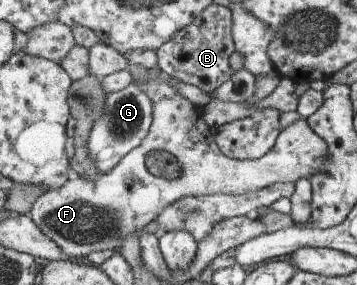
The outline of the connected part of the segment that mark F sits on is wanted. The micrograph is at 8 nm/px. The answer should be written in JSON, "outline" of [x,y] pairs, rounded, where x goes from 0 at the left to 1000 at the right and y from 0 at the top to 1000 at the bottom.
{"outline":[[[443,235],[429,239],[426,246],[415,246],[415,260],[423,263],[412,270],[403,284],[392,284],[389,277],[373,277],[370,298],[381,298],[392,305],[392,316],[409,323],[409,330],[423,344],[426,354],[426,442],[423,463],[415,467],[415,477],[403,484],[403,498],[389,509],[384,519],[373,523],[367,537],[359,540],[356,551],[345,554],[333,579],[322,589],[311,593],[300,607],[277,607],[263,621],[238,621],[224,618],[216,628],[196,632],[193,639],[179,639],[168,656],[137,660],[126,670],[104,702],[92,712],[87,737],[76,747],[92,768],[92,779],[101,782],[106,796],[140,835],[148,839],[148,849],[157,849],[171,877],[179,877],[199,905],[199,912],[224,912],[238,916],[241,905],[255,888],[289,884],[289,881],[319,881],[328,884],[339,860],[347,856],[350,835],[361,832],[373,814],[392,811],[398,800],[406,800],[417,779],[429,779],[440,761],[448,758],[451,740],[476,716],[485,716],[493,702],[513,695],[515,688],[574,688],[574,684],[611,684],[611,681],[633,681],[633,684],[683,684],[697,677],[717,677],[723,667],[742,663],[751,653],[770,649],[773,642],[824,642],[832,628],[854,621],[866,628],[880,618],[885,604],[894,604],[908,579],[908,561],[919,551],[919,509],[874,453],[868,435],[843,411],[824,407],[815,432],[787,453],[782,474],[776,474],[770,505],[765,519],[723,558],[686,558],[683,565],[672,565],[669,558],[644,558],[639,547],[630,547],[619,526],[613,526],[613,512],[602,505],[602,484],[585,470],[569,470],[569,463],[557,463],[557,421],[563,421],[563,407],[552,400],[552,386],[546,386],[546,372],[535,365],[535,351],[518,344],[465,274],[468,263],[459,253],[451,253]]]}

